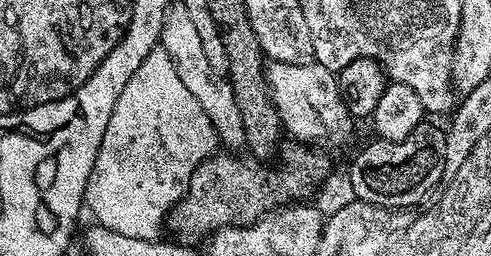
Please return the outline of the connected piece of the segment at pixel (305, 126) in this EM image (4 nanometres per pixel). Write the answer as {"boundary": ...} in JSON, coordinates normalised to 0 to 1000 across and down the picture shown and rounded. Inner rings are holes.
{"boundary":[[[550,234],[538,258],[538,285],[550,379],[564,418],[570,492],[582,516],[587,508],[603,555],[668,590],[713,543],[719,461],[695,387],[690,309],[676,273],[640,234],[613,250]]]}

